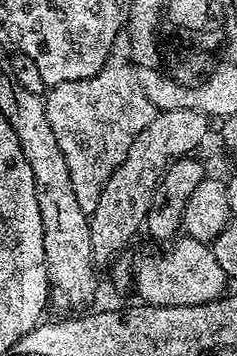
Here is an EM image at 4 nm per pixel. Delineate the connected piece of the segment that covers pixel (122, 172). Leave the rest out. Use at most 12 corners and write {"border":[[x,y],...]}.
{"border":[[196,110],[159,111],[88,213],[95,265],[143,231],[172,160],[201,146]]}

